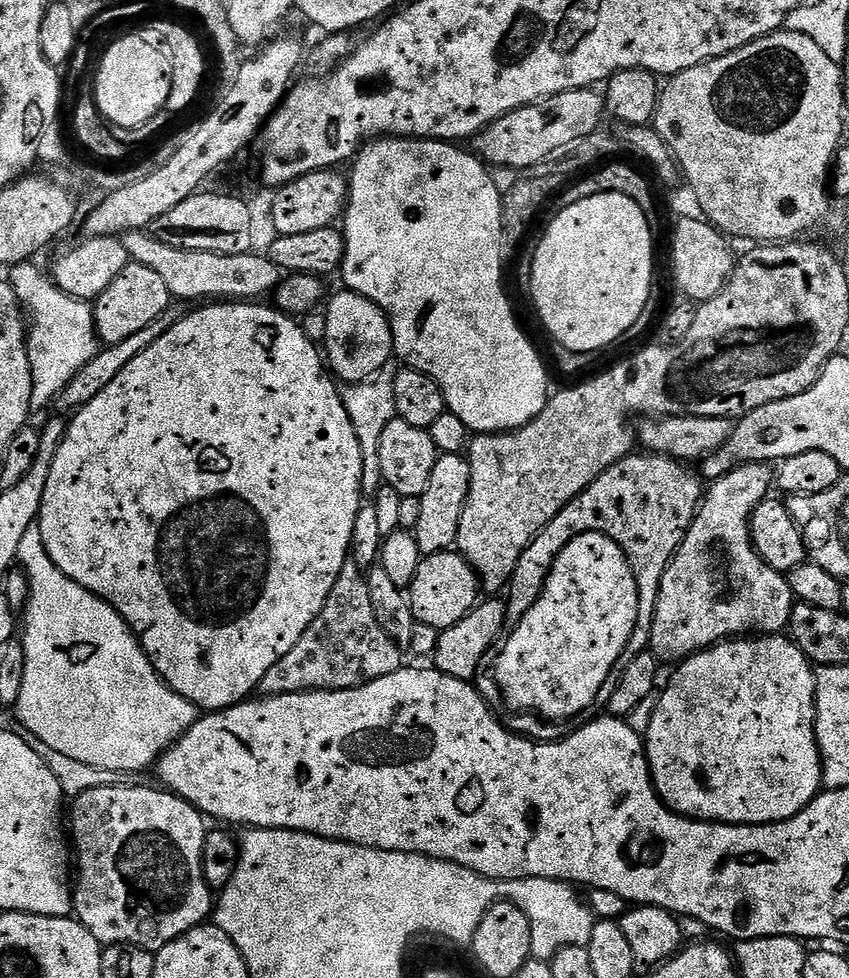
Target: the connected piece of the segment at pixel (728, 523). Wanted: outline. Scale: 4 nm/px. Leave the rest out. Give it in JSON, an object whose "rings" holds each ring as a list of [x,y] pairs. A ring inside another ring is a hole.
{"rings":[[[753,462],[741,464],[726,475],[719,476],[711,481],[709,488],[712,489],[703,493],[684,541],[662,574],[650,641],[650,651],[657,661],[683,662],[725,640],[744,638],[749,634],[780,634],[787,629],[794,603],[787,575],[766,566],[752,545],[752,515],[762,501],[769,499],[773,484],[774,476],[769,465]]]}

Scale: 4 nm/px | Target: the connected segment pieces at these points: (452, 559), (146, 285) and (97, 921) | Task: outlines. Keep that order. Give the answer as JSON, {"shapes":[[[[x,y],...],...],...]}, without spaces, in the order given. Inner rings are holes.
{"shapes":[[[[456,550],[424,556],[418,566],[418,574],[414,574],[414,582],[406,589],[417,621],[439,630],[454,626],[454,622],[462,622],[462,618],[466,618],[468,611],[478,603],[476,592],[478,593],[476,572]]],[[[129,262],[126,270],[122,270],[122,274],[118,274],[118,278],[114,278],[110,287],[94,301],[92,313],[101,345],[117,344],[131,338],[138,330],[143,330],[158,319],[173,300],[170,290],[166,290],[166,282],[162,282],[155,270],[150,270],[150,266]]],[[[126,784],[86,790],[71,801],[70,840],[76,843],[74,916],[102,946],[133,944],[155,954],[213,915],[214,896],[202,874],[206,820],[190,802],[163,787],[127,788]]]]}

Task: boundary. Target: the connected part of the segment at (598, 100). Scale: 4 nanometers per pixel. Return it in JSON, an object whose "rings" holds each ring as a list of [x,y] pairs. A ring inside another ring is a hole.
{"rings":[[[592,88],[570,90],[498,118],[475,137],[474,152],[489,166],[530,170],[555,152],[563,152],[574,138],[597,132],[601,127],[600,119],[605,116],[604,97],[599,91]]]}

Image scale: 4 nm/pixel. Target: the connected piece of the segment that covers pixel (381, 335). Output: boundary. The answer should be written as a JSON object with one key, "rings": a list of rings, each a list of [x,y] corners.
{"rings":[[[340,290],[340,293],[327,301],[328,308],[323,309],[326,318],[326,336],[322,343],[322,352],[326,357],[327,367],[337,381],[344,384],[357,384],[376,376],[394,356],[392,347],[392,321],[383,310],[370,298],[358,295],[357,292]]]}

